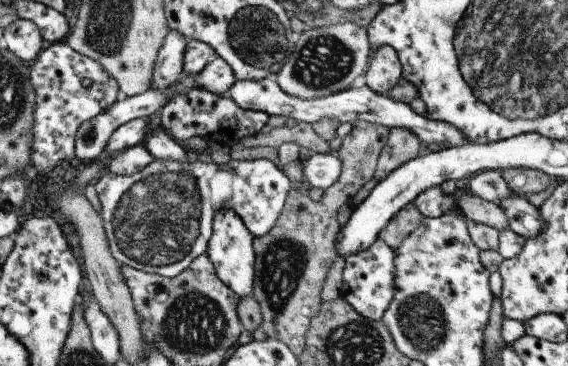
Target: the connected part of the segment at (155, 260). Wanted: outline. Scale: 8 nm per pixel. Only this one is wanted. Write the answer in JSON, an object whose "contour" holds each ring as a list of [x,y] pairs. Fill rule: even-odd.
{"contour":[[[157,159],[149,166],[131,176],[115,175],[103,171],[94,180],[95,190],[101,204],[100,216],[109,250],[121,265],[135,270],[153,273],[164,278],[174,278],[186,270],[191,262],[207,253],[211,238],[213,216],[221,208],[233,208],[245,227],[255,237],[264,236],[277,222],[285,206],[288,193],[292,190],[290,181],[271,160],[243,161],[229,160],[219,165],[203,164],[197,160],[177,162],[173,159]]]}

